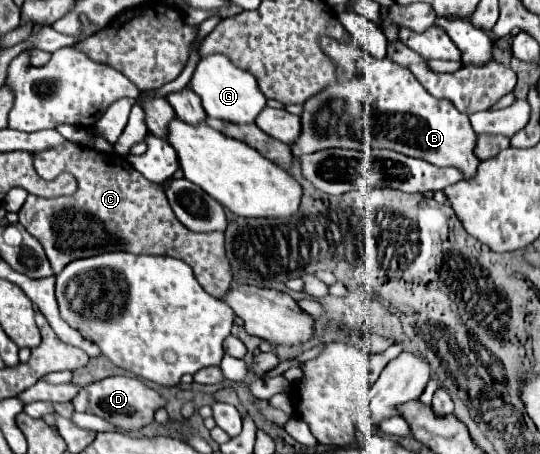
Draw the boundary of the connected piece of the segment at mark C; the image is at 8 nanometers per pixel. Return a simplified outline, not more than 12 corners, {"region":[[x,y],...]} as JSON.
{"region":[[34,154],[72,196],[28,196],[20,224],[56,274],[110,250],[192,266],[224,298],[224,234],[194,234],[118,154]]}

